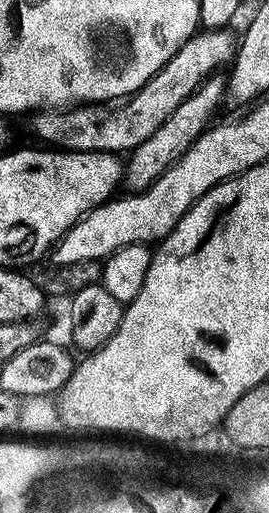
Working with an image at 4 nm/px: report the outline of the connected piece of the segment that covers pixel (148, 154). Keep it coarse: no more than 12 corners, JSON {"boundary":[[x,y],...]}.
{"boundary":[[205,78],[124,162],[146,190],[211,125],[227,79]]}

